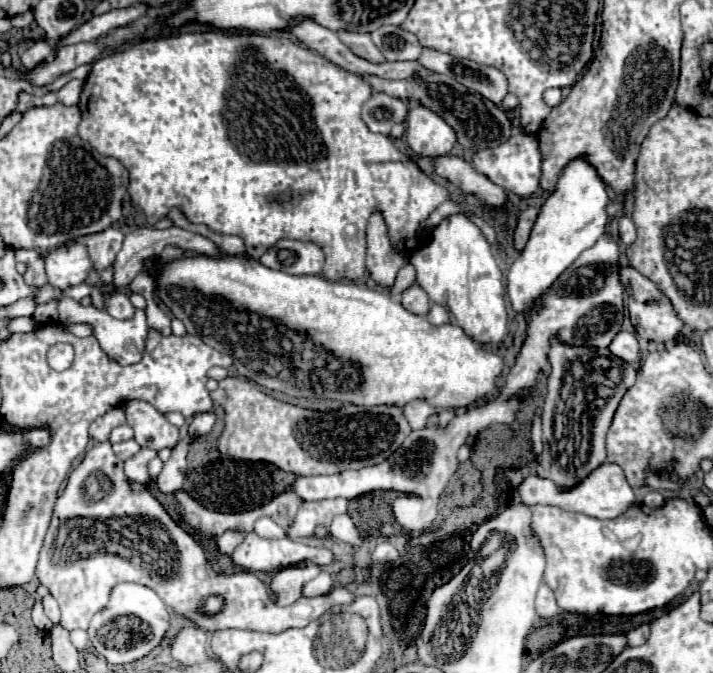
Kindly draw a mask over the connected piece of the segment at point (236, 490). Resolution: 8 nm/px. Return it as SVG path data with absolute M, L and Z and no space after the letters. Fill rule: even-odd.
M217 428L211 434L207 434L205 438L199 436L191 442L189 454L187 454L187 464L189 464L187 480L183 484L183 490L189 492L195 500L199 500L209 510L245 512L245 510L259 508L261 504L269 502L275 494L281 494L283 490L291 488L291 484L297 478L291 472L275 468L275 472L277 472L277 484L275 484L271 464L267 464L267 462L247 462L245 464L241 460L231 460L217 452L215 440L217 440Z

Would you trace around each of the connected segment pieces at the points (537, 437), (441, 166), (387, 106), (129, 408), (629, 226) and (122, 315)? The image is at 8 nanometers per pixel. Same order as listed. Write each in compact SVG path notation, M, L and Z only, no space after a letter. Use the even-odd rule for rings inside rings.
M536 416L532 423L531 440L533 443L533 451L539 455L543 450L542 443L542 421L540 416Z
M439 156L435 158L435 170L439 176L453 182L467 194L473 194L483 204L499 208L507 204L507 192L493 184L487 176L479 174L469 162L455 156Z
M373 92L373 96L363 104L363 120L371 132L379 132L389 136L393 124L405 122L407 104L399 98Z
M125 400L121 402L127 424L135 430L139 446L151 450L173 448L179 440L179 428L169 424L161 412L143 400Z
M621 216L619 218L619 238L623 244L631 244L635 242L635 224L629 216Z
M119 290L105 296L105 310L119 320L129 320L135 314L135 306L129 302L129 296Z

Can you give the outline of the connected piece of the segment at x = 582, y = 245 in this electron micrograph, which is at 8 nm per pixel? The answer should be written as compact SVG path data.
M575 158L561 170L555 190L539 210L525 250L509 270L507 292L515 312L527 312L531 304L553 286L559 274L567 266L571 266L583 250L591 248L605 234L607 204L607 184L599 178L597 170L585 158Z

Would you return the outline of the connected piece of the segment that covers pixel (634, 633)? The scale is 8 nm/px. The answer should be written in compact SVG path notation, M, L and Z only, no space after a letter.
M641 624L639 628L627 632L627 640L629 640L629 646L641 646L649 636L649 624Z

